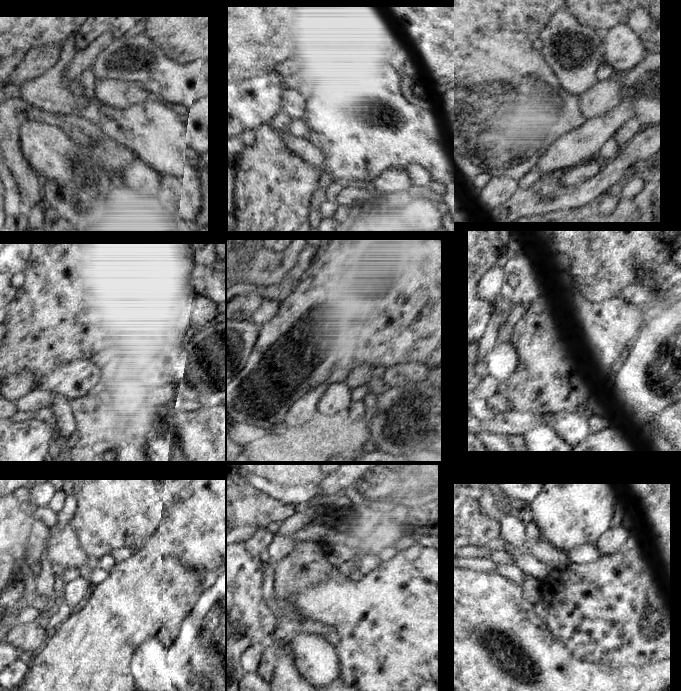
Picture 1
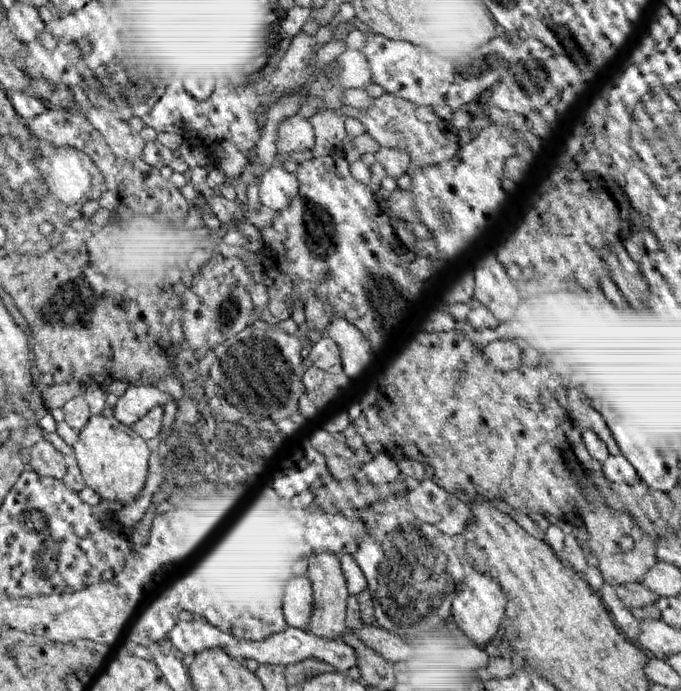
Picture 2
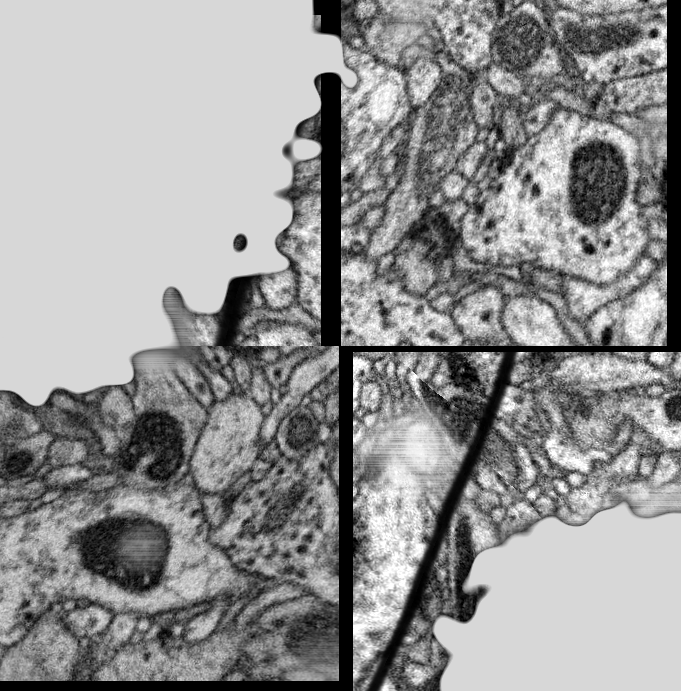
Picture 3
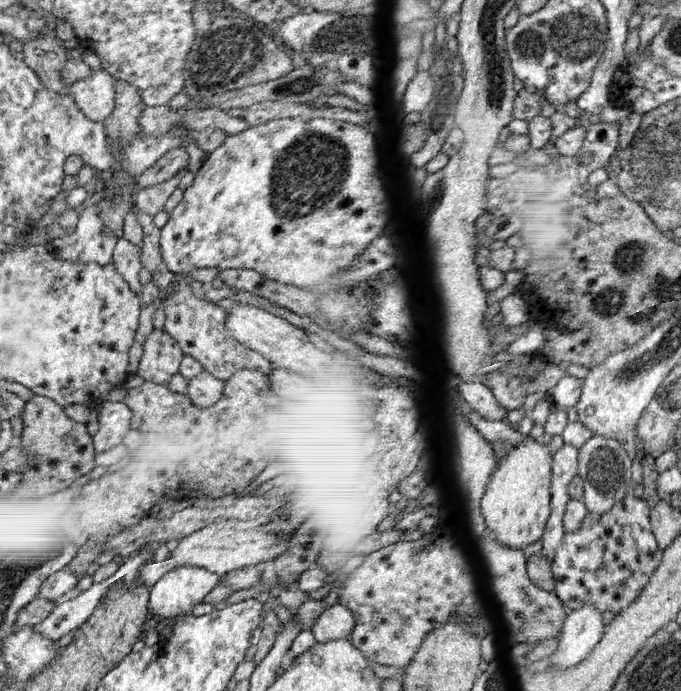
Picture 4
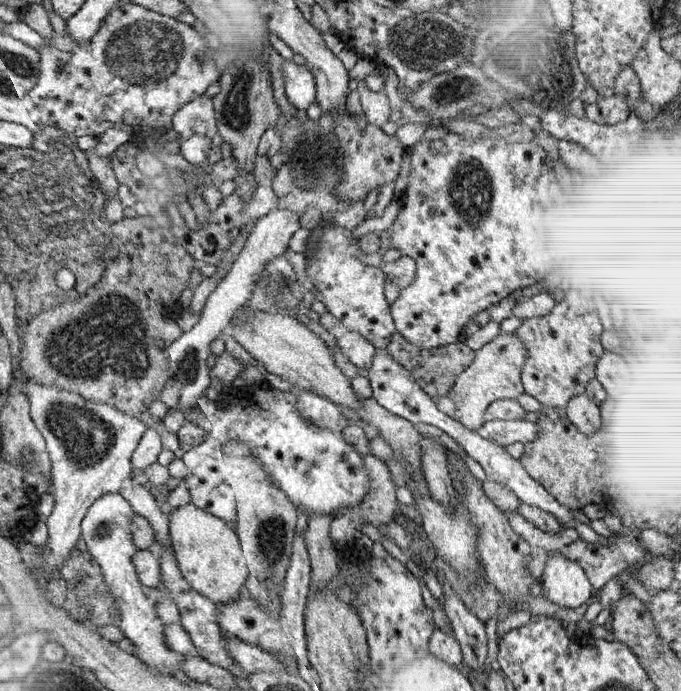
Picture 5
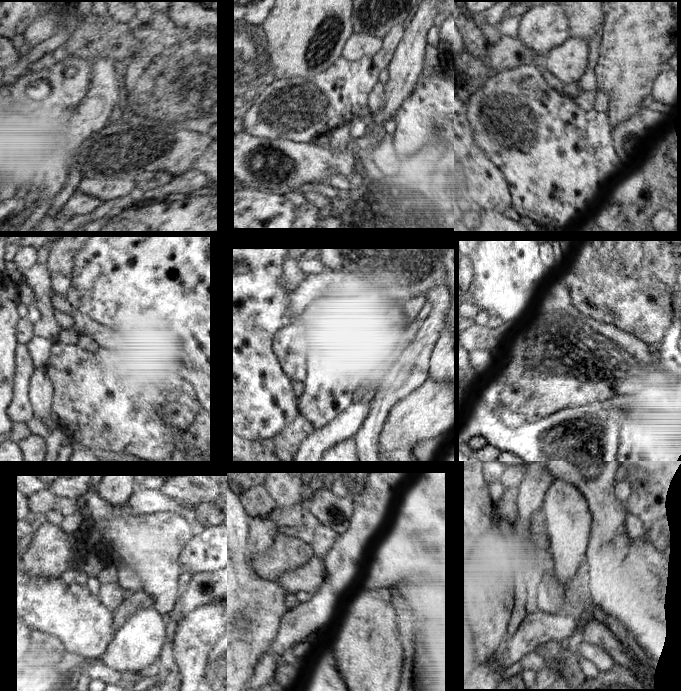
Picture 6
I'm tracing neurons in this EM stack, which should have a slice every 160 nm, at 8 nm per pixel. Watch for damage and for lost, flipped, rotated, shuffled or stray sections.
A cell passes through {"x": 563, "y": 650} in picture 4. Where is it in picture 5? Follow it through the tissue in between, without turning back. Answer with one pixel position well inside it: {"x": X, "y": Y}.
{"x": 107, "y": 524}

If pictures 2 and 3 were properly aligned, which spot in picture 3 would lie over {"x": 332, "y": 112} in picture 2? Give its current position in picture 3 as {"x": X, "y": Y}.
{"x": 371, "y": 439}

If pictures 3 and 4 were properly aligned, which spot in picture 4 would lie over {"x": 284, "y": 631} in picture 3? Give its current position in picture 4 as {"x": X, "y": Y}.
{"x": 632, "y": 678}

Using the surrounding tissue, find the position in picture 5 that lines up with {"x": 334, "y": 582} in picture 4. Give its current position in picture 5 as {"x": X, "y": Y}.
{"x": 441, "y": 606}

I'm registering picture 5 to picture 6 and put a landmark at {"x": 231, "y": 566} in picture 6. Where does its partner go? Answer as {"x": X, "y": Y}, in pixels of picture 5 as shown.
{"x": 464, "y": 484}

